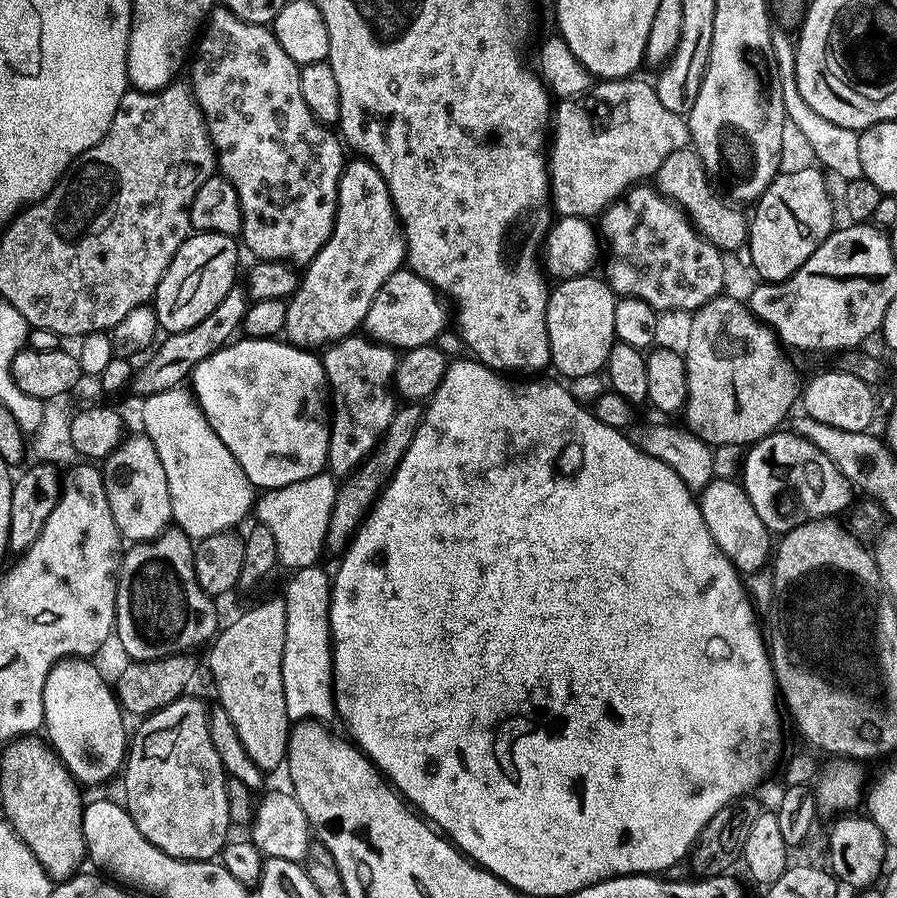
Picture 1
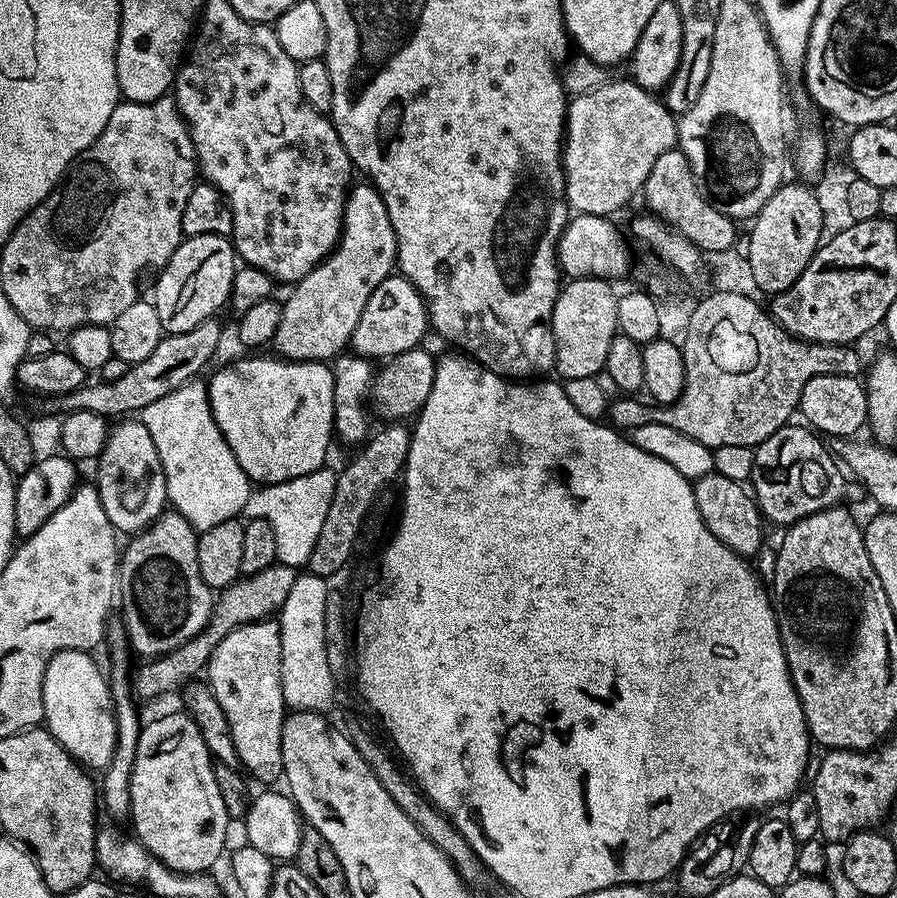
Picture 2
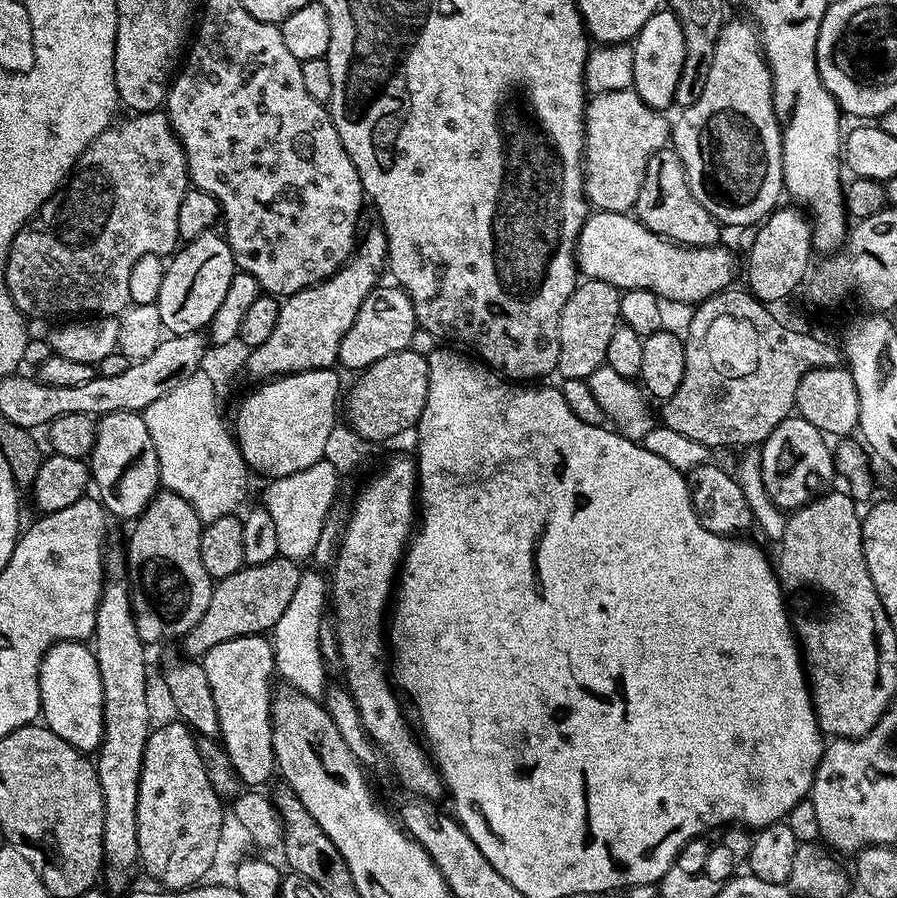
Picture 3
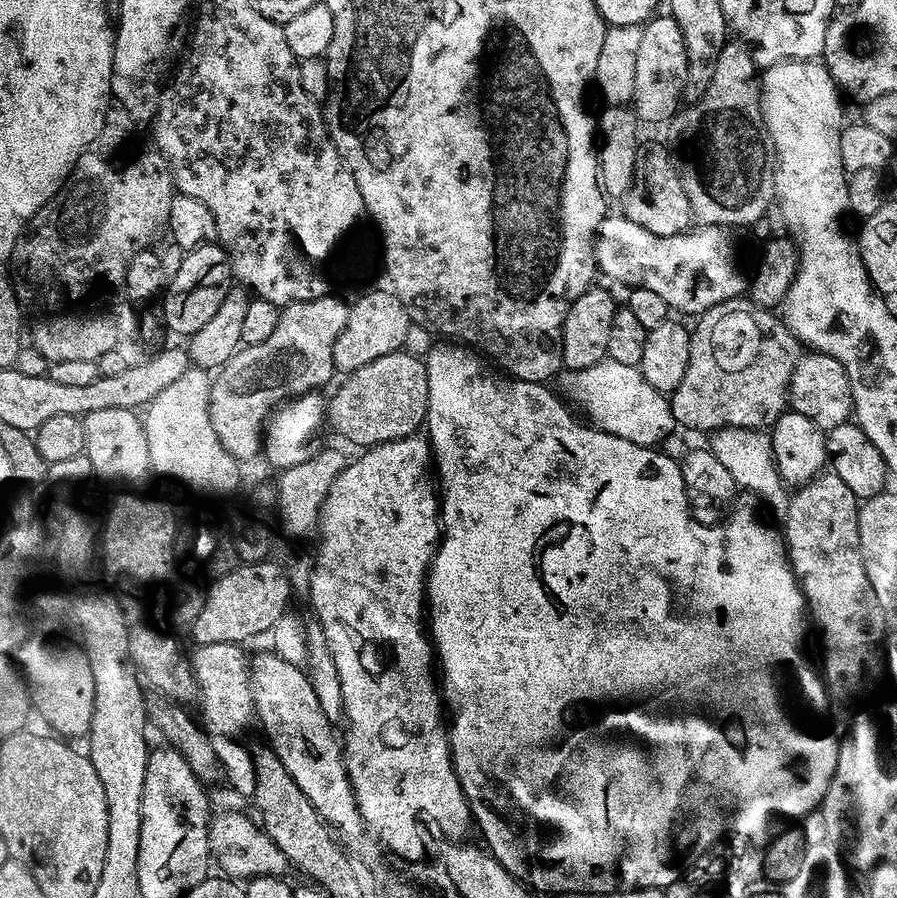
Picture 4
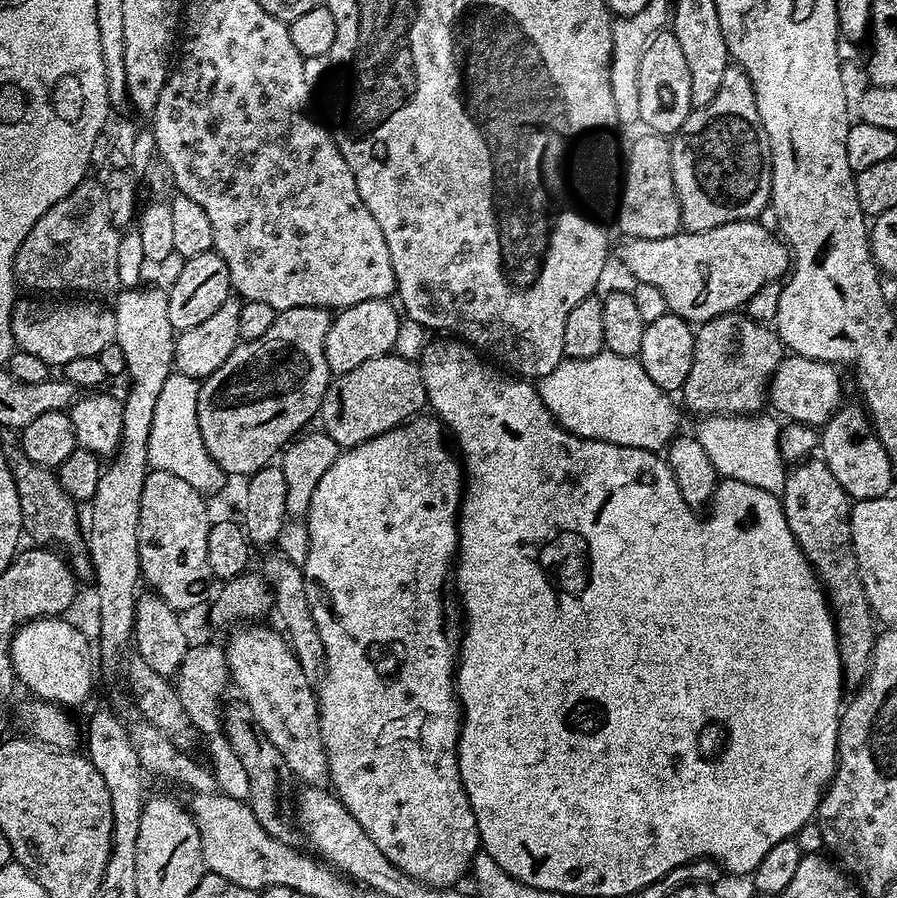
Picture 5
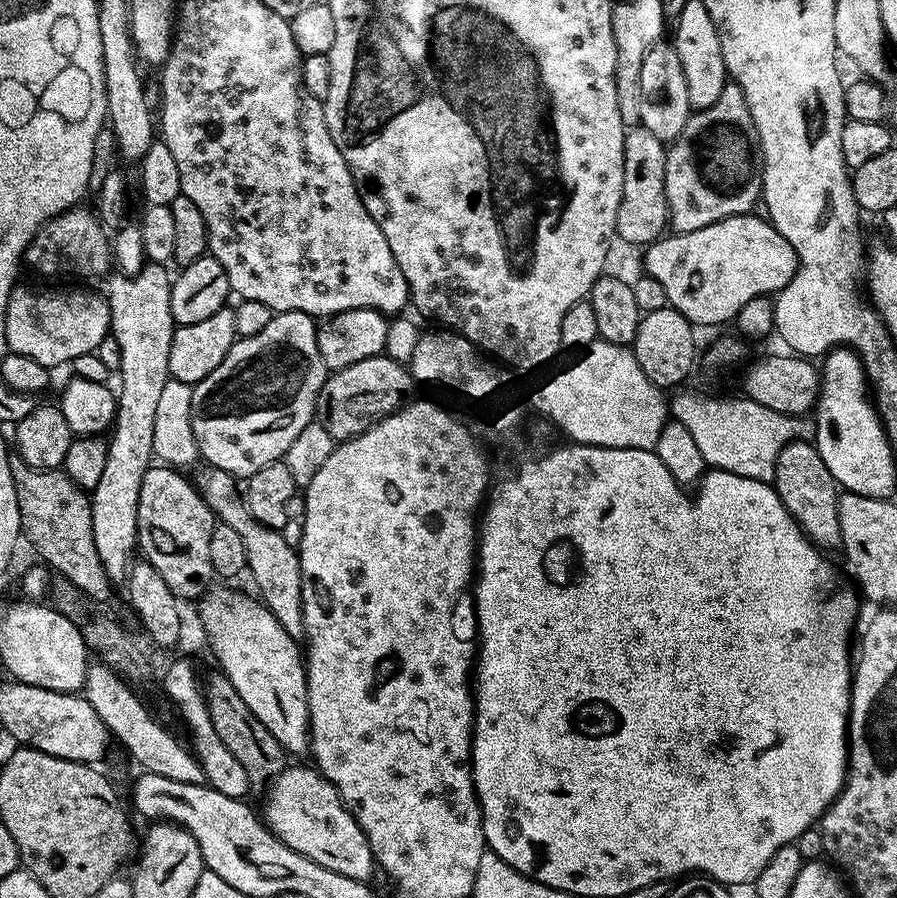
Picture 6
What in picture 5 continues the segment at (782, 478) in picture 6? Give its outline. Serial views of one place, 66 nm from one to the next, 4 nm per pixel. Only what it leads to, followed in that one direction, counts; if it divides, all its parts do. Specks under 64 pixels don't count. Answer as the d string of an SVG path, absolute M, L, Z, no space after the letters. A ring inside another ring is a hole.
M809 458L793 463L784 478L782 503L786 522L800 549L816 573L829 601L838 633L842 680L855 690L868 675L872 647L876 644L878 621L864 593L858 574L850 538L852 504L848 491L834 478L830 466L822 458Z

